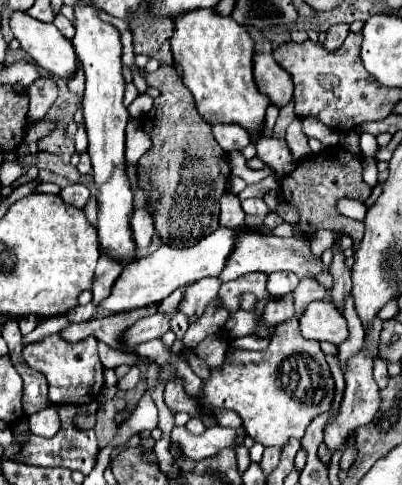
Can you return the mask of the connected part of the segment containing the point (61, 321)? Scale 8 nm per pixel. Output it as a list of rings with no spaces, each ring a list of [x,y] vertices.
[[[50,317],[50,319],[42,319],[40,325],[38,325],[32,333],[28,333],[28,335],[24,337],[24,345],[26,345],[26,343],[38,341],[38,339],[40,339],[42,335],[46,335],[46,333],[58,333],[58,331],[66,329],[68,325],[70,325],[68,317]]]

